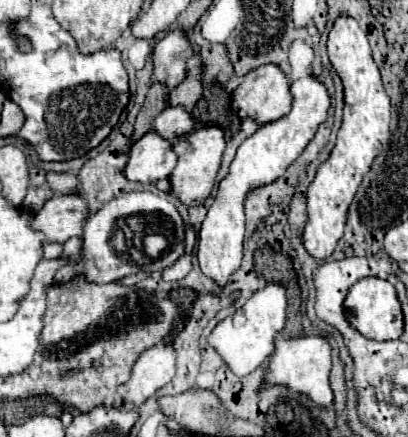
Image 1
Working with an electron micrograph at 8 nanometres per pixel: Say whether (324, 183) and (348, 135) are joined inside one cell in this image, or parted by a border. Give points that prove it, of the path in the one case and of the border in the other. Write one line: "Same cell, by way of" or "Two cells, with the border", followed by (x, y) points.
Same cell, by way of (347, 170)

